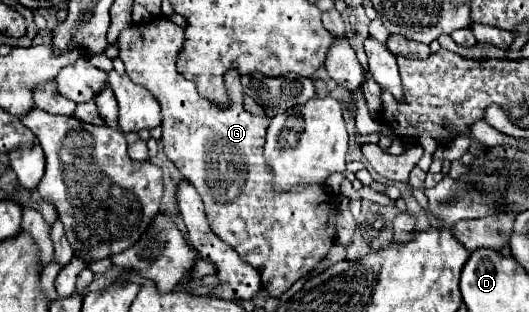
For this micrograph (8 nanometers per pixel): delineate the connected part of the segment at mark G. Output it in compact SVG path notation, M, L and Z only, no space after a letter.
M157 16L157 20L151 20L147 24L133 24L125 28L119 34L117 46L119 46L119 58L125 64L127 76L147 86L151 90L163 112L163 148L169 160L179 168L185 180L189 180L197 192L201 194L205 202L205 212L211 230L227 242L247 264L251 264L255 270L259 270L265 290L271 296L281 296L285 290L289 290L299 278L303 278L311 268L315 268L329 252L329 248L335 242L335 198L329 196L321 186L301 186L301 190L291 190L285 194L275 194L273 186L269 186L269 168L263 162L263 144L265 144L265 132L269 118L253 116L243 108L243 86L241 76L237 70L225 72L225 88L229 96L229 106L221 108L215 102L199 96L195 82L183 78L175 70L177 54L181 52L181 46L185 42L183 28L173 24L165 16Z

